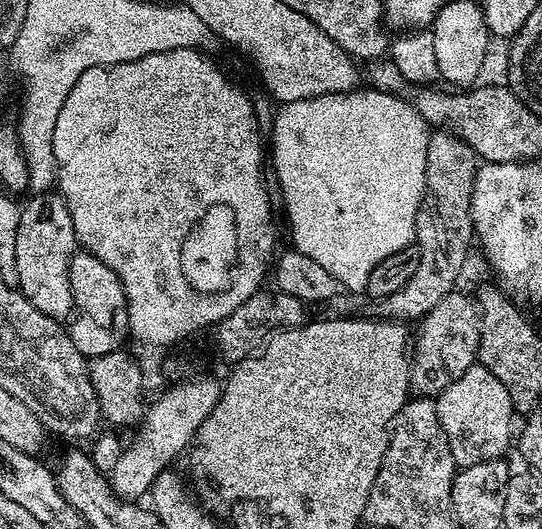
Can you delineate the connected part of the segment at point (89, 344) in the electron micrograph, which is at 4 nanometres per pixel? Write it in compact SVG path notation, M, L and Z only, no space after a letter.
M57 191L34 194L29 198L27 204L21 205L20 230L16 230L17 291L26 296L36 310L48 314L48 318L66 322L71 315L68 331L81 356L93 358L119 351L123 347L122 339L127 339L130 331L124 286L115 272L100 262L100 258L90 256L90 308L74 312L70 259L73 256L78 260L87 259L88 253L79 245L72 226L72 214L68 214L68 206Z

